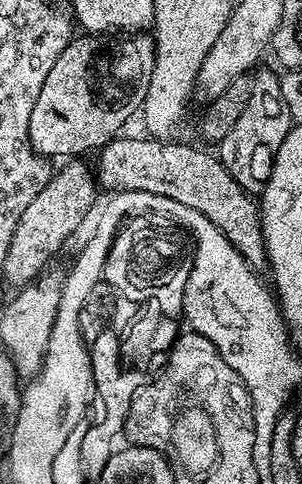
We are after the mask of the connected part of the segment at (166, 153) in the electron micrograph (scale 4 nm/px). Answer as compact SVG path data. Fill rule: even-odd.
M119 135L97 154L96 181L111 194L148 191L176 199L184 207L200 211L216 226L255 271L267 268L266 243L262 234L260 205L223 167L213 152L205 153L194 145L177 145L174 139L151 139L149 136Z

